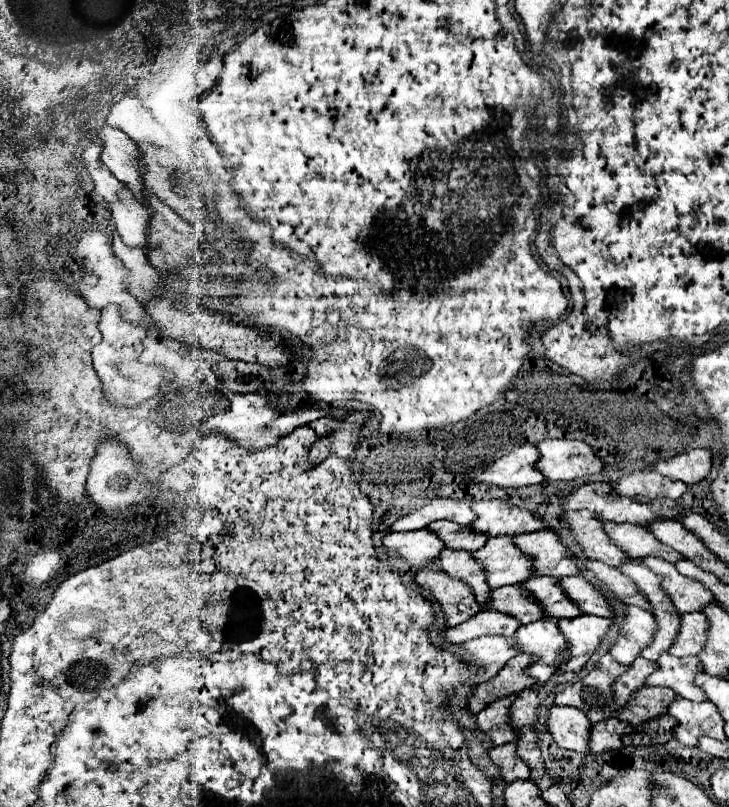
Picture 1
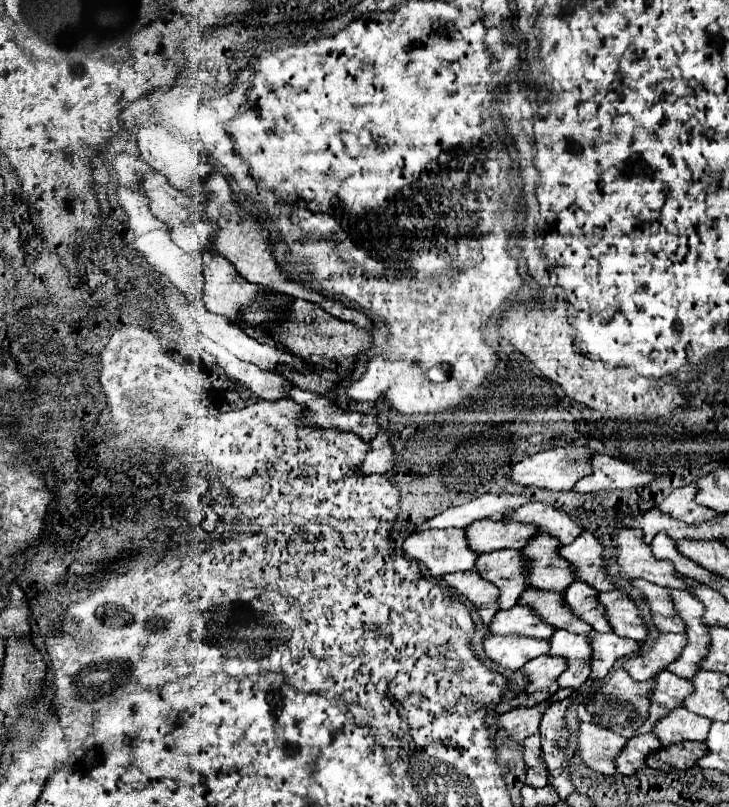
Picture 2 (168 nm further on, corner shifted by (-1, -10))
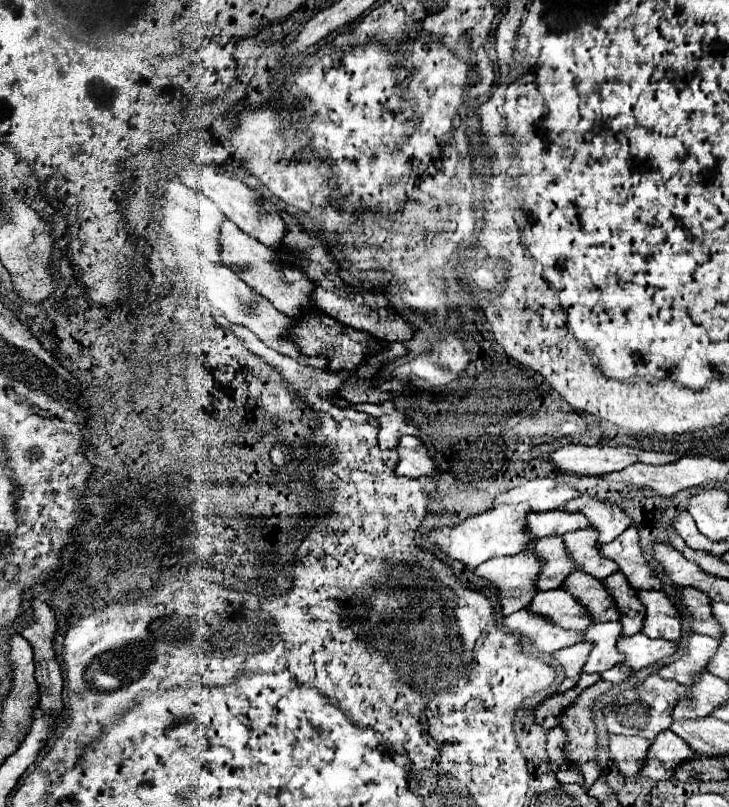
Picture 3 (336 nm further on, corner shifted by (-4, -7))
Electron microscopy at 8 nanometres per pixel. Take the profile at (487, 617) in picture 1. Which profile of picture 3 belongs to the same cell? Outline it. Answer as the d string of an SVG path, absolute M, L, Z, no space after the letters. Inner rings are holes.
M561 589L539 591L525 609L535 615L543 615L553 625L559 625L563 629L583 631L591 625L587 611L573 599L573 595Z

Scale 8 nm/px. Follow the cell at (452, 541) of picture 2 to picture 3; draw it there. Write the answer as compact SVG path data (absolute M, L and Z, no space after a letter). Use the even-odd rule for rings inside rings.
M495 505L493 509L471 515L465 521L457 525L445 525L429 531L425 539L433 545L437 545L441 551L445 551L453 561L461 563L463 569L473 571L477 565L485 563L487 559L499 557L499 555L517 555L525 549L525 543L529 543L529 535L525 535L525 515L529 513L529 507L523 505Z

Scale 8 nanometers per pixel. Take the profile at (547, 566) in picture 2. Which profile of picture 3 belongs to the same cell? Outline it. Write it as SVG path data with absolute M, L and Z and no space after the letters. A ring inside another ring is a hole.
M593 529L569 531L563 535L563 543L579 571L585 571L595 579L617 573L617 563L609 563L607 559L601 559L601 555L597 555L599 543Z

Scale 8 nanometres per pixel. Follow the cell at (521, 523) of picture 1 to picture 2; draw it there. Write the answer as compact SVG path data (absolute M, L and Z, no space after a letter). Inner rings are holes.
M548 502L526 504L520 510L516 510L514 514L510 514L506 518L506 522L538 524L544 534L550 534L550 536L558 538L562 544L574 542L574 538L578 538L584 532L584 526L574 522L574 518L566 510L556 508Z

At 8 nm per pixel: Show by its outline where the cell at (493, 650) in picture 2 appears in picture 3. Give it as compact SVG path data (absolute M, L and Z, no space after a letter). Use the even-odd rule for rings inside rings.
M525 609L503 619L503 625L509 631L517 631L521 637L527 637L531 649L539 653L553 653L557 649L575 645L581 641L581 631L565 631L561 627L553 627L553 623L541 619L541 615L533 615Z

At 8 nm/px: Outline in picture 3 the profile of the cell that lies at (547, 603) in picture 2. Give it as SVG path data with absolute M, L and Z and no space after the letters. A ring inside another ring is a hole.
M575 571L565 579L561 589L571 593L585 607L585 611L589 611L589 617L593 623L617 621L617 611L613 611L609 597L605 595L605 591L601 591L599 579L593 579L583 571Z

